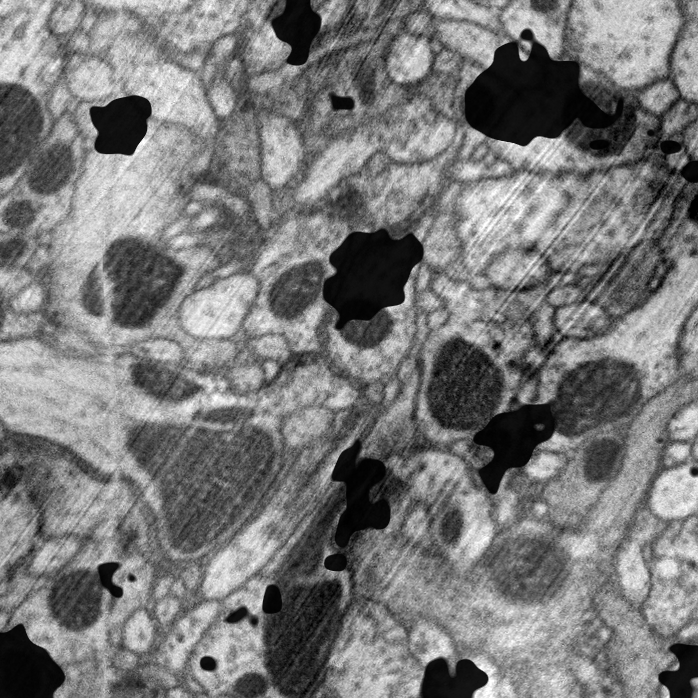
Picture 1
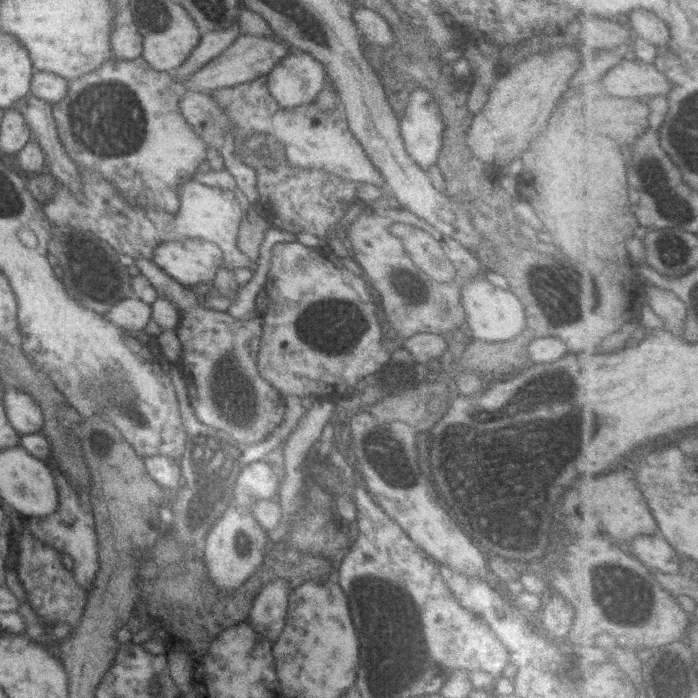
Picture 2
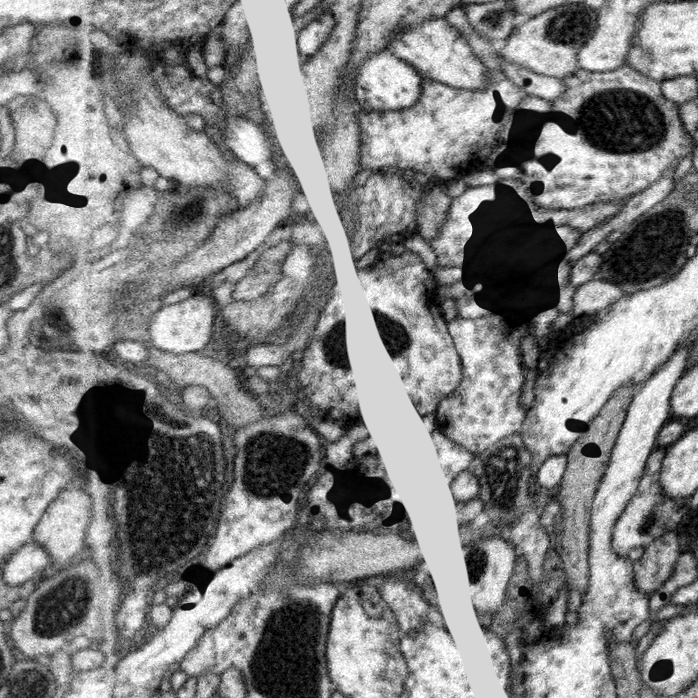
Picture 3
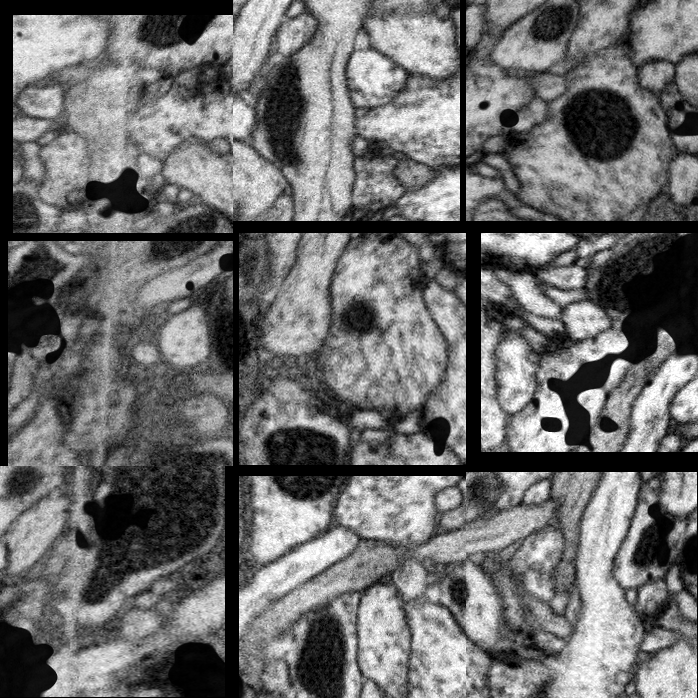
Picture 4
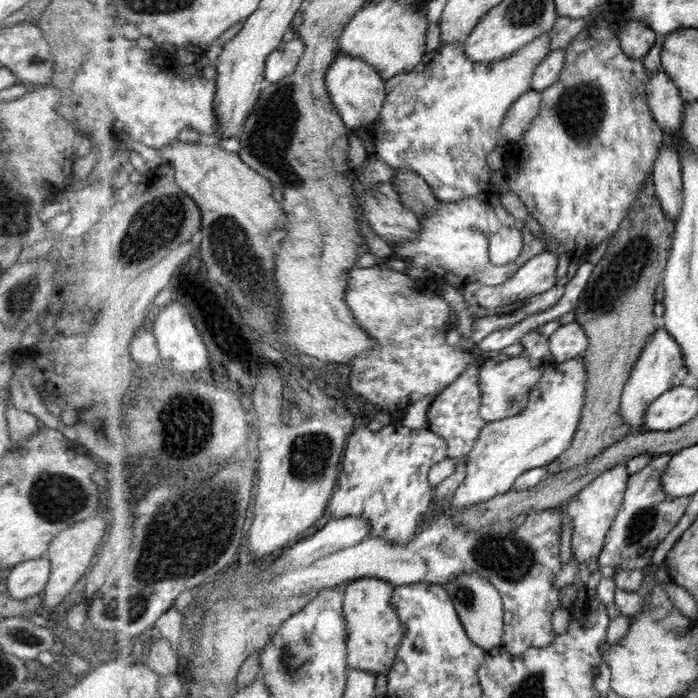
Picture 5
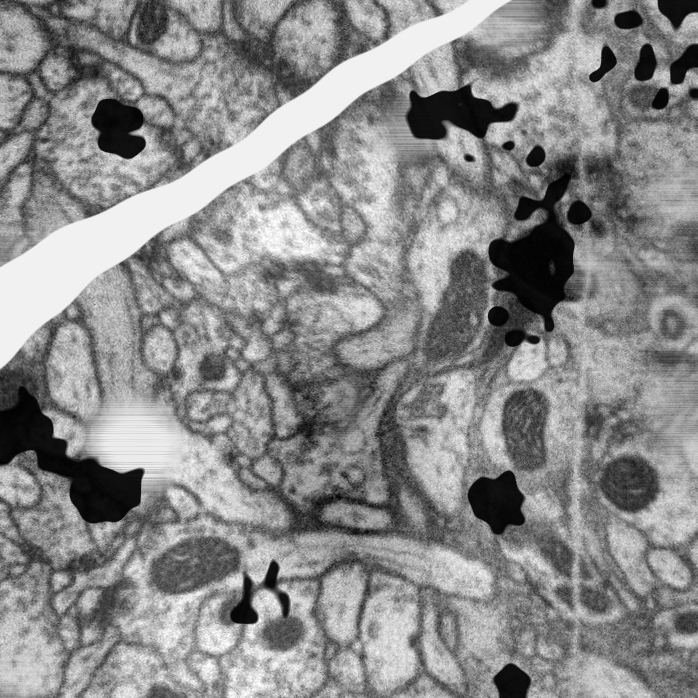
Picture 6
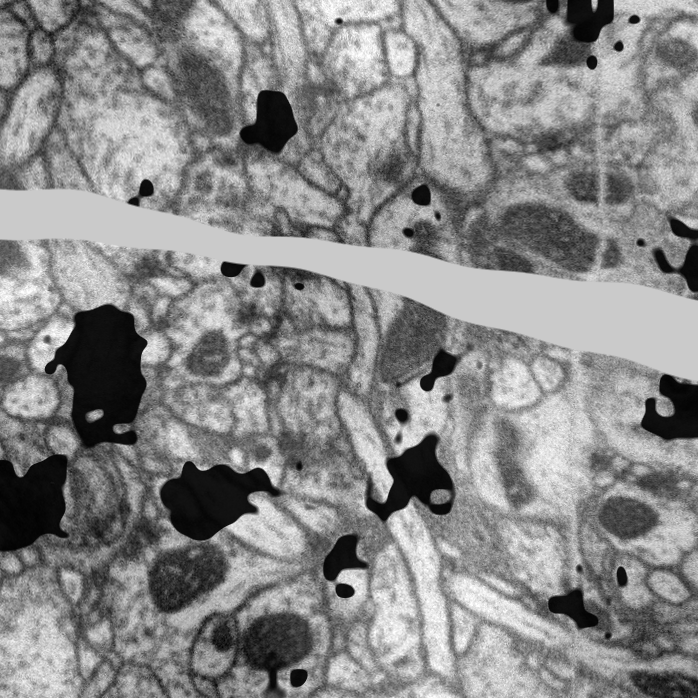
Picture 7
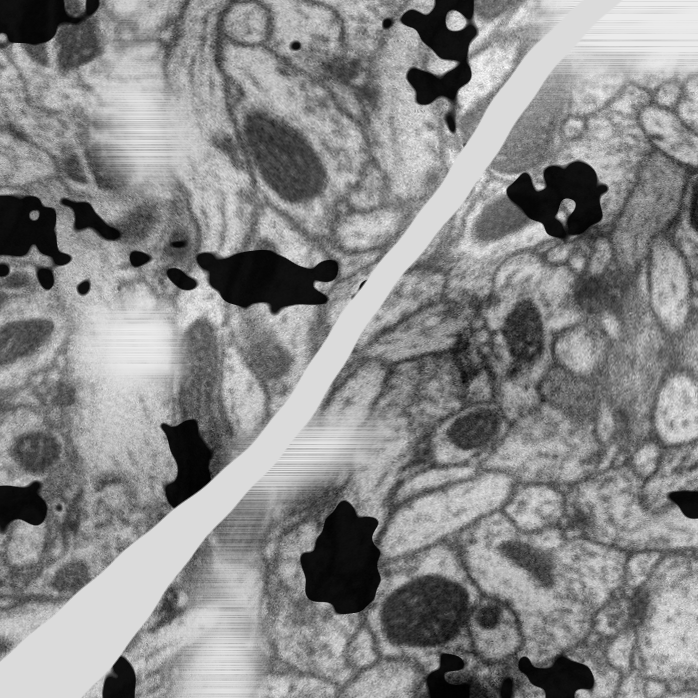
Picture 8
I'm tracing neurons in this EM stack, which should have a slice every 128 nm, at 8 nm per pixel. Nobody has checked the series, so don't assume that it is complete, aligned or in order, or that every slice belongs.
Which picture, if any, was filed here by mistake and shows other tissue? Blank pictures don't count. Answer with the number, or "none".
none

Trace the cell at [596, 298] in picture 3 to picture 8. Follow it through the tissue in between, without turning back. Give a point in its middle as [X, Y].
[582, 352]

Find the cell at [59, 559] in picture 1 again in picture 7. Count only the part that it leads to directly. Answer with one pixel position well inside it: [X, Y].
[670, 585]

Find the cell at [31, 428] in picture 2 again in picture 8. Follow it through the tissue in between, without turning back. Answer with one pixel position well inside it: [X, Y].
[679, 415]

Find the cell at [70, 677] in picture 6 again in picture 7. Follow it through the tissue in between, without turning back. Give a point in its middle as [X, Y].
[106, 675]

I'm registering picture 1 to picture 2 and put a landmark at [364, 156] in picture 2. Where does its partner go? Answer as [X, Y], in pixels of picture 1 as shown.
[328, 152]

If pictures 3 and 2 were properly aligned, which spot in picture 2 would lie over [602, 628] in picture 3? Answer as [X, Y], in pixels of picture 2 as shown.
[106, 640]

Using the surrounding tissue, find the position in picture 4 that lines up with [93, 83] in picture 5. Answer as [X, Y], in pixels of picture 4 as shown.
[115, 128]

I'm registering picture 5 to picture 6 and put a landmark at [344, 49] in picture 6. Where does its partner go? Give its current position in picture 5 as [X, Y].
[300, 100]

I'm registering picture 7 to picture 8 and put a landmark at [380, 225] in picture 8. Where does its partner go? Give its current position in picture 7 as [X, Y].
[323, 208]

